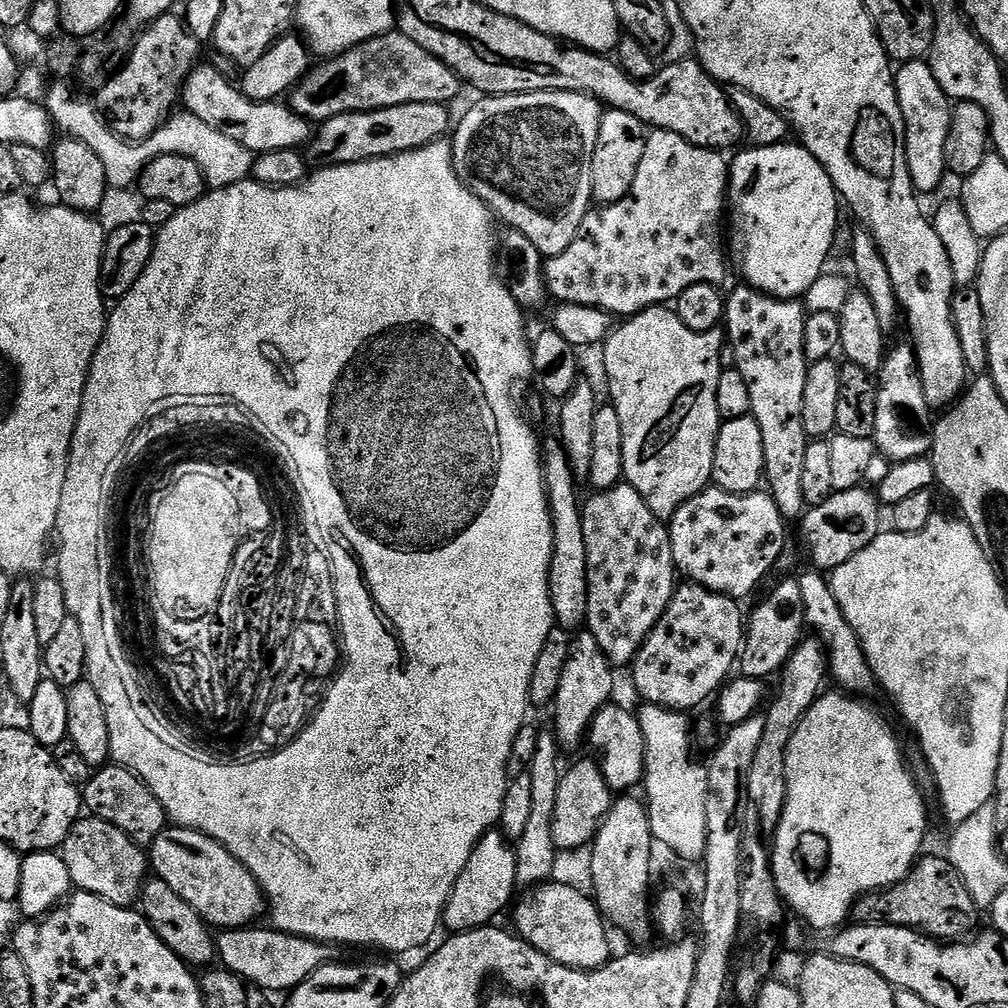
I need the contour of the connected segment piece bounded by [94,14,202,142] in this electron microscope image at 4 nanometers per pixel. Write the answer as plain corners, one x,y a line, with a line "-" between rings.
169,14
158,18
147,28
139,33
140,36
131,45
132,53
128,56
128,61
105,82
100,88
100,93
94,99
94,107
97,112
107,121
108,127
121,136
124,140
133,142
145,140
150,134
154,134
163,126
165,120
172,115
178,104
178,89
182,81
193,68
197,67
201,59
200,48
201,41
196,40
185,27
185,21
176,14

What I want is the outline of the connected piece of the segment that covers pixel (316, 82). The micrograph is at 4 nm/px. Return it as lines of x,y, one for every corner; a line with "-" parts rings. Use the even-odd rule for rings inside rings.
393,30
347,48
331,58
321,59
292,89
290,107
310,121
323,122
338,114
386,110
390,106
406,106
410,102
434,102
448,106
460,88
460,77
446,66
446,62
422,50
422,46
406,38
406,34

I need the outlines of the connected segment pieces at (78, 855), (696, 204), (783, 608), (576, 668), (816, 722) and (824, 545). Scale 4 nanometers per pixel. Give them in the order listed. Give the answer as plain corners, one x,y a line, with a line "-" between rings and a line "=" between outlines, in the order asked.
93,816
81,817
71,828
64,843
61,844
60,853
66,862
72,883
79,891
94,893
98,898
102,898
119,908
132,908
135,905
135,900
137,903
141,899
146,877
150,872
149,857
141,845
135,844
130,837
122,834
122,830
110,826
110,822
102,822
=
649,131
646,150
638,162
638,174
634,174
634,186
630,186
630,194
613,204
603,207
593,207
582,218
582,226
578,226
578,234
574,234
574,242
562,250
562,254
549,256
544,261
544,281
548,287
548,295
553,301
562,304
577,304
578,306
594,306
606,310
613,318
627,318
637,316
642,310
657,306
671,305
687,290
689,286
698,286
698,282
706,282
717,286
723,285
723,280
728,276
728,264
724,261
724,232
720,223
726,220
726,193
728,191
729,161
723,160
721,153
715,148
703,148
692,144
682,134
673,132
=
789,578
782,581
753,612
750,612
744,633
744,647
740,649
739,675
763,681
767,681
768,676
775,677
783,669
790,654
794,654
794,650
800,645
805,632
802,593
798,590
796,579
=
580,630
569,640
572,641
568,644
568,657
560,668
560,681
556,684
556,728
554,727
556,743
565,753
572,752
580,743
585,743
594,718
613,699
612,691
616,688
616,676
612,673
615,672
614,666
606,658
606,654
602,654
602,646
598,646
594,634
=
839,690
831,691
825,691
809,706
808,713
802,718
798,730
794,730
794,738
790,738
790,746
786,754
788,797
772,845
772,873
776,879
781,900
791,911
793,908
801,916
799,919
809,929
811,929
810,927
817,928
820,932
826,931
827,928
839,929
851,917
852,908
856,902
868,893
887,890
893,888
898,882
902,882
902,878
906,878
906,874
910,874
910,870
920,859
922,855
920,847
923,846
924,835
928,832
928,808
924,805
923,794
920,793
921,785
918,783
910,764
908,768
907,762
904,761
904,752
900,749
900,740
896,737
891,722
878,709
871,708
868,702
863,699
=
868,486
833,492
826,502
813,504
805,511
798,521
800,527
800,540
813,560
815,567
820,570
840,568
842,562
850,562
858,550
866,550
870,542
879,536
880,513
882,505
877,493
868,489

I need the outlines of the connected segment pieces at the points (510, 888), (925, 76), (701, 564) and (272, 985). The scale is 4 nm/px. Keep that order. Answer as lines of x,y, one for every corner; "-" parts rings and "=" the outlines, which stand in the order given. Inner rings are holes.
499,830
487,832
478,842
474,854
470,854
466,870
458,874
458,882
450,894
448,905
444,908
443,927
445,929
448,927
447,931
455,934
491,925
495,921
492,919
508,903
508,907
513,903
516,891
518,892
515,847
504,839
503,832
=
910,60
895,69
896,93
904,119
906,134
906,162
910,170
912,185
917,193
932,192
945,171
944,147
948,133
950,101
938,78
934,78
931,66
924,60
=
708,486
705,492
703,489
690,497
667,525
677,573
685,581
731,596
737,602
767,578
768,571
784,552
786,521
767,490
730,494
=
268,926
260,927
229,928
221,931
215,937
214,943
219,963
224,963
221,965
227,971
233,972
235,976
241,976
243,980
249,980
252,984
257,984
265,992
291,993
302,981
310,978
310,974
314,974
321,966
329,963
329,945
278,932

